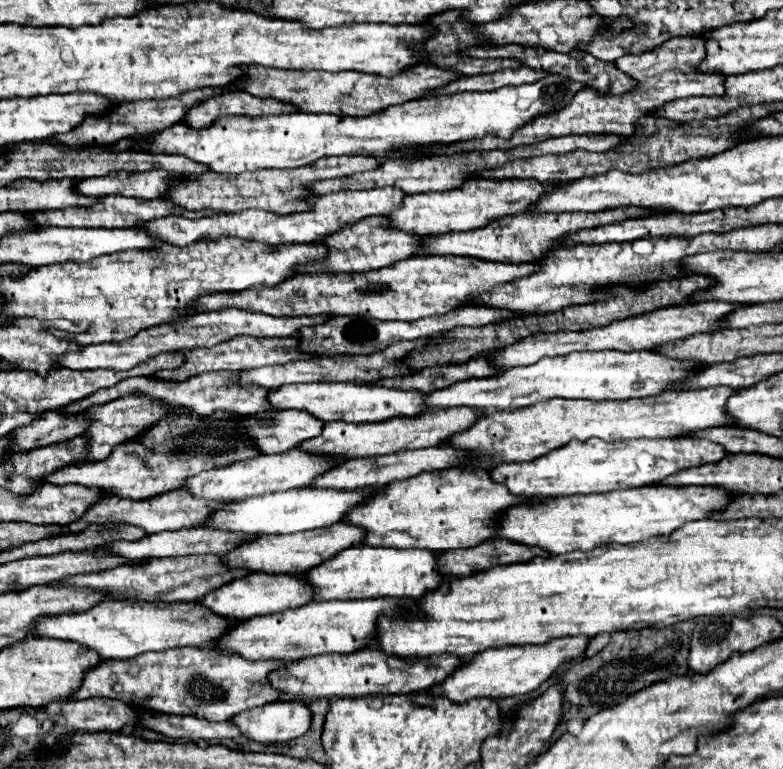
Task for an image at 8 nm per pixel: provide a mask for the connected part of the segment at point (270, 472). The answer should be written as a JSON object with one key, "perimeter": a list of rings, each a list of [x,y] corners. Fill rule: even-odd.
{"perimeter":[[[298,448],[282,452],[282,454],[260,454],[256,458],[240,460],[228,466],[204,470],[198,476],[192,476],[186,480],[182,490],[188,490],[188,494],[206,494],[200,498],[206,500],[244,500],[250,496],[258,494],[268,494],[268,492],[280,492],[280,490],[292,490],[292,488],[304,488],[312,484],[312,480],[324,472],[324,468],[332,468],[332,464],[324,464],[324,460],[308,460],[304,452]],[[214,494],[214,496],[212,496]]]}

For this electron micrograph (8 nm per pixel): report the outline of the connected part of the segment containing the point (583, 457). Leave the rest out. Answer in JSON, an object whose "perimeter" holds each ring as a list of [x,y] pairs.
{"perimeter":[[[592,438],[586,442],[572,440],[572,444],[566,444],[556,452],[548,452],[540,456],[540,460],[532,460],[528,464],[500,464],[500,468],[492,468],[490,476],[498,484],[504,484],[514,496],[558,498],[570,494],[596,494],[658,484],[682,468],[718,462],[724,458],[724,454],[724,448],[720,448],[720,444],[712,444],[710,440],[662,438],[606,442]]]}

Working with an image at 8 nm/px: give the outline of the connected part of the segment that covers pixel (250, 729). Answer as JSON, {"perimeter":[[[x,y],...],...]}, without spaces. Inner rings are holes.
{"perimeter":[[[270,702],[236,714],[230,722],[244,738],[274,744],[302,736],[310,728],[310,712],[304,702]]]}

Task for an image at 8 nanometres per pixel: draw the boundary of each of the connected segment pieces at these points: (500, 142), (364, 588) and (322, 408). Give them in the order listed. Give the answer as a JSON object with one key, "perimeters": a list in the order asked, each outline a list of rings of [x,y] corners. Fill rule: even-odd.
{"perimeters":[[[[684,36],[684,38],[670,38],[662,46],[656,46],[652,50],[640,52],[640,54],[628,54],[616,60],[616,68],[630,76],[636,82],[636,90],[624,92],[622,96],[598,96],[590,88],[582,88],[576,92],[570,104],[564,108],[542,114],[532,118],[528,124],[520,126],[512,138],[504,140],[500,136],[484,136],[478,140],[466,140],[466,142],[456,142],[448,146],[432,146],[432,154],[456,154],[456,152],[486,152],[486,150],[508,150],[516,148],[522,144],[536,144],[554,138],[554,136],[566,136],[566,134],[584,134],[584,136],[604,136],[604,134],[614,134],[614,136],[630,136],[632,134],[632,124],[650,114],[654,108],[678,100],[678,98],[688,98],[688,96],[722,96],[724,86],[722,74],[698,74],[696,66],[704,58],[704,40],[698,36]]],[[[358,544],[342,550],[330,560],[310,568],[304,578],[312,584],[312,600],[368,600],[368,598],[420,598],[424,592],[436,588],[442,576],[436,572],[436,552],[426,550],[396,550],[372,548]]],[[[284,384],[282,388],[268,392],[268,404],[274,410],[302,410],[316,416],[322,422],[344,420],[344,422],[382,422],[394,416],[418,416],[424,410],[424,394],[402,392],[366,384]]]]}

